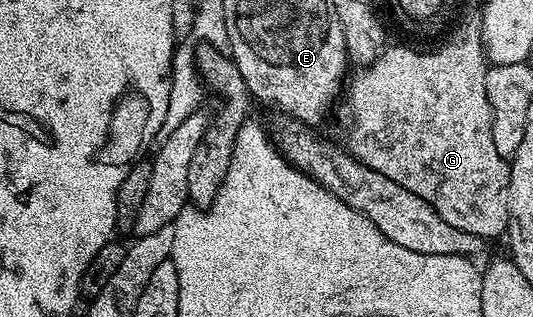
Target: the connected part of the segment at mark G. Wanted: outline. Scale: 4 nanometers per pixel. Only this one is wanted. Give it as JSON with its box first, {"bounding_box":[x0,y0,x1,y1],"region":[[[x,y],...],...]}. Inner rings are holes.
{"bounding_box":[344,27,510,242],"region":[[[477,27],[465,30],[458,38],[453,39],[444,49],[424,52],[416,56],[413,52],[395,51],[390,55],[383,56],[381,59],[371,62],[368,66],[362,66],[357,69],[358,73],[354,77],[349,77],[348,83],[344,88],[344,100],[346,96],[346,112],[350,115],[350,125],[346,128],[346,141],[344,147],[354,159],[358,160],[364,166],[384,174],[392,182],[400,182],[404,190],[412,190],[448,226],[456,230],[464,230],[468,234],[476,234],[484,238],[487,242],[493,241],[493,236],[502,236],[508,226],[508,182],[510,181],[510,165],[508,161],[496,151],[496,142],[492,142],[492,110],[488,106],[488,94],[484,90],[484,78],[488,67],[487,50],[483,47],[483,41]]]}

